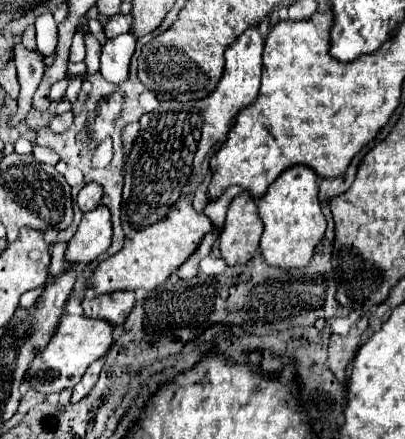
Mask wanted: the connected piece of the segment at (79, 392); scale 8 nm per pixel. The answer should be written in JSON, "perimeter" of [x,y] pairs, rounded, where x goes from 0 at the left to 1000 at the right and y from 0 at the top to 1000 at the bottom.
{"perimeter":[[[240,818],[215,845],[210,845],[210,859],[200,863],[200,872],[190,877],[190,882],[180,882],[180,900],[175,900],[175,918],[190,918],[190,913],[200,913],[225,886],[230,886],[230,877],[240,872],[240,859],[244,859],[244,845],[249,845],[249,836],[254,836],[254,818]]]}

